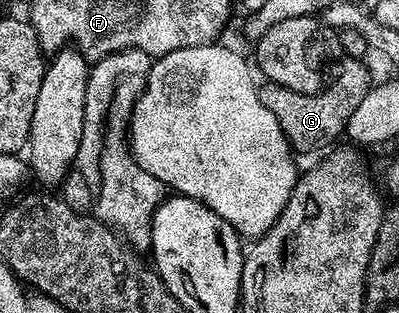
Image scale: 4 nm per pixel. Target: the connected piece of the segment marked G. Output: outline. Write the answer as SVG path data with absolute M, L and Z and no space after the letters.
M356 57L341 58L331 68L330 82L314 95L303 95L277 83L265 82L259 88L262 105L266 105L266 109L270 109L270 113L274 113L274 117L278 117L278 125L282 125L282 133L297 152L316 151L319 147L324 146L327 148L337 142L335 139L339 135L345 134L350 121L350 113L354 113L354 109L358 109L362 97L366 97L370 86L368 71L360 63L363 62Z

